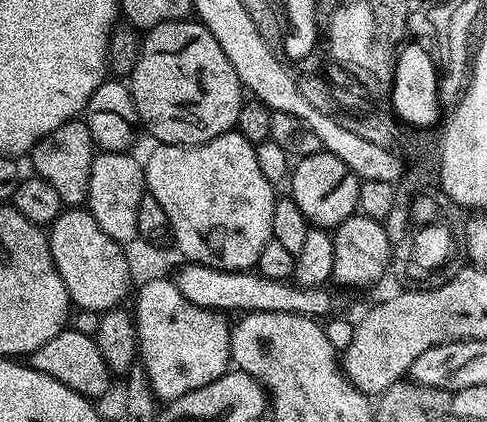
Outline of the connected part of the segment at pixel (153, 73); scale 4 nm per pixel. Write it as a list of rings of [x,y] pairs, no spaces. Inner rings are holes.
[[[178,19],[175,23],[161,23],[149,28],[142,41],[142,52],[136,61],[136,69],[128,76],[128,86],[141,126],[158,139],[159,144],[177,143],[179,147],[195,147],[198,143],[207,143],[220,137],[226,131],[238,126],[240,105],[244,98],[242,82],[238,80],[232,61],[224,57],[220,41],[204,24],[197,21]]]

